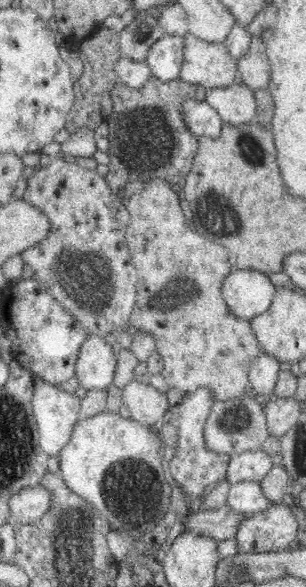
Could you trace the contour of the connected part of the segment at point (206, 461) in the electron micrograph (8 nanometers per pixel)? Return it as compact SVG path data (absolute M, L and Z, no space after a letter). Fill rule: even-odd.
M198 388L196 391L185 394L175 410L170 412L170 422L179 435L179 444L174 457L169 461L167 470L173 485L178 485L178 490L185 491L189 499L201 499L204 489L208 485L215 486L220 480L226 478L226 467L230 456L212 452L206 448L204 442L204 423L207 422L213 409L213 398L208 388Z

